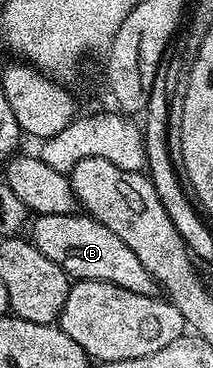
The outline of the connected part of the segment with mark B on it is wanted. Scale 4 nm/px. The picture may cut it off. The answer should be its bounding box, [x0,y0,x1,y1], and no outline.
[29,211,157,296]

